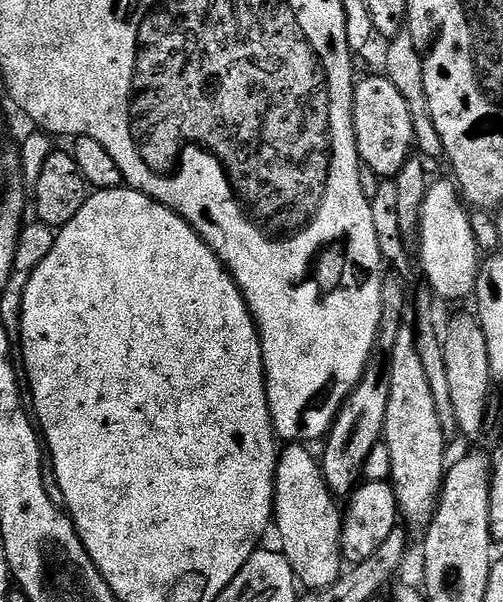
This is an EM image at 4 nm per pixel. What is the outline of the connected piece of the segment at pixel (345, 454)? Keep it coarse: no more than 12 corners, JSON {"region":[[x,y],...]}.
{"region":[[369,368],[337,415],[320,465],[355,488],[388,421],[391,378]]}

